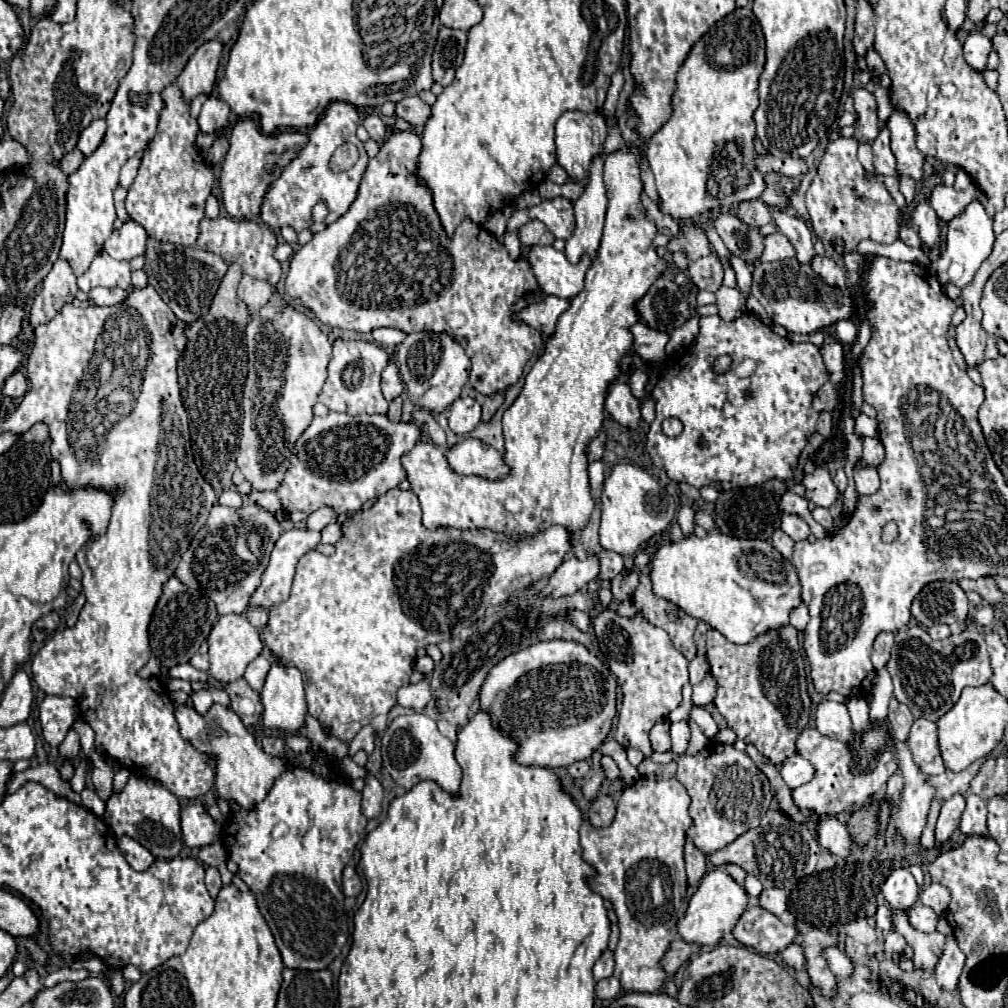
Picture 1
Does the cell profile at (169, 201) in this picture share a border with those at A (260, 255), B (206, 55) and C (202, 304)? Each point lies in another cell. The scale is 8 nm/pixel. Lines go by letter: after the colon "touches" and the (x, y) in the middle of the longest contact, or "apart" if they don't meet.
A: touches (198, 231)
B: touches (181, 92)
C: touches (171, 242)

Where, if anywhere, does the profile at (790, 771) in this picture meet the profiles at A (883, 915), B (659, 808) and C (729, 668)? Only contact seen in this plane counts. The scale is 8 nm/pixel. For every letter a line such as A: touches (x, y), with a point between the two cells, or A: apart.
A: apart
B: apart
C: touches (786, 758)

